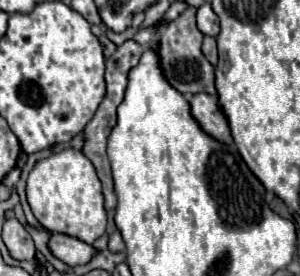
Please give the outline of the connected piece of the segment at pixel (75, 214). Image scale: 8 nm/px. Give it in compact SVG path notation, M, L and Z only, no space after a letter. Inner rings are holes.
M64 149L40 161L28 177L28 203L42 227L50 233L66 233L88 245L106 233L106 211L100 179L90 159L76 149Z

